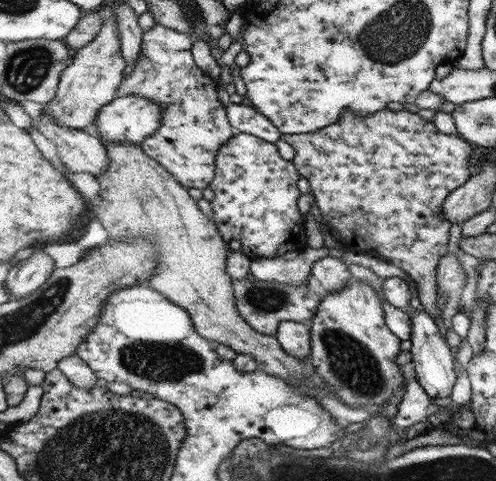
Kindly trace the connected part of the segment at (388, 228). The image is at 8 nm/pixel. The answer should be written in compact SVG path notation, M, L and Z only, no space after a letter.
M387 109L382 110L379 113L376 113L374 116L368 118L358 118L358 116L352 113L347 113L340 122L336 122L334 125L326 126L324 129L318 130L315 133L283 134L281 139L286 141L290 146L292 146L292 148L294 148L295 155L291 162L295 163L295 166L299 168L300 174L302 174L304 176L304 179L306 179L308 181L308 184L310 184L311 191L315 196L316 206L318 206L318 208L322 211L325 221L328 222L328 224L330 224L330 226L338 233L338 236L340 236L340 242L342 242L342 246L344 246L344 251L362 251L372 256L382 256L382 258L390 262L390 264L394 264L394 266L398 266L398 268L401 268L402 270L404 270L404 272L408 273L413 278L414 282L417 283L417 288L419 288L418 297L421 304L424 306L425 311L429 314L434 314L435 317L438 317L438 319L442 320L442 322L440 322L440 330L444 330L444 338L446 338L448 330L443 321L443 317L441 318L441 310L438 308L438 306L436 306L438 297L436 267L438 266L440 258L447 255L446 252L448 252L448 250L446 250L446 246L448 246L448 240L450 240L450 238L448 238L448 236L450 236L450 222L448 222L447 218L443 218L444 202L447 202L452 192L454 192L456 189L459 189L460 186L462 186L466 181L468 181L468 179L470 179L470 154L472 154L472 146L470 146L470 144L466 144L464 140L460 140L458 136L448 136L448 134L443 134L443 132L440 132L439 128L436 128L436 124L432 122L426 122L424 118L420 118L420 116L418 116L418 113L408 112L407 110L398 110L398 112L394 112Z

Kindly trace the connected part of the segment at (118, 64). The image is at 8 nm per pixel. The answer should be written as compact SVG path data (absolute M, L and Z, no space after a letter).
M109 11L104 12L101 29L94 40L79 48L72 62L62 71L54 98L42 110L44 116L50 116L60 126L76 130L94 124L100 110L115 101L119 86L128 70L120 37L117 16Z

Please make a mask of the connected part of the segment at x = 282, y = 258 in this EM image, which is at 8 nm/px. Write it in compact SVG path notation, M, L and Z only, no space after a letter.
M306 248L306 250L287 252L274 258L253 259L252 274L260 280L268 282L286 282L293 286L307 284L312 265L324 256L320 250Z

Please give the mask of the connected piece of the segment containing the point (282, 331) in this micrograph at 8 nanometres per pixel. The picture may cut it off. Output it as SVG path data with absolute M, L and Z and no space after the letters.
M289 320L279 325L275 336L294 358L305 359L311 354L311 330L304 323Z

